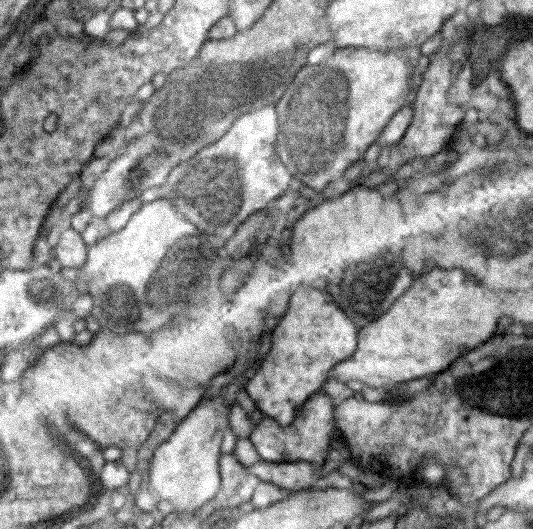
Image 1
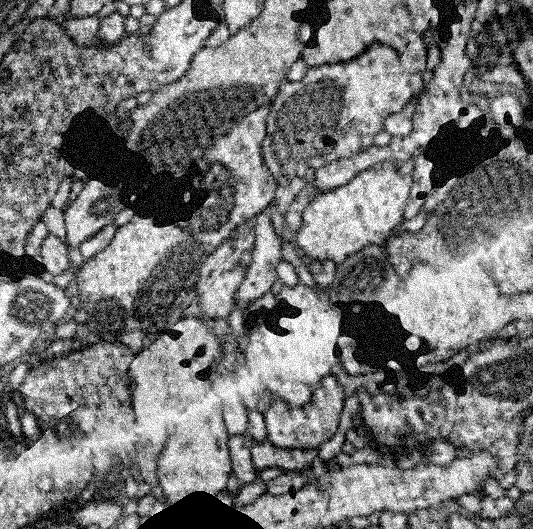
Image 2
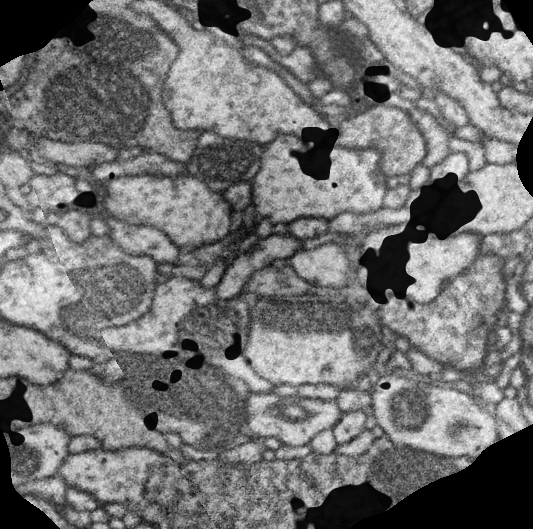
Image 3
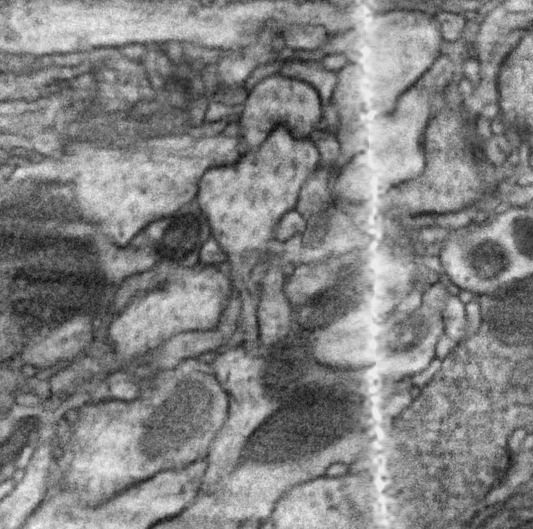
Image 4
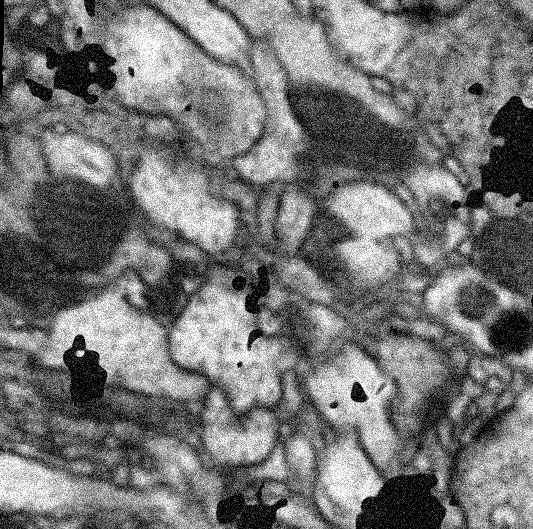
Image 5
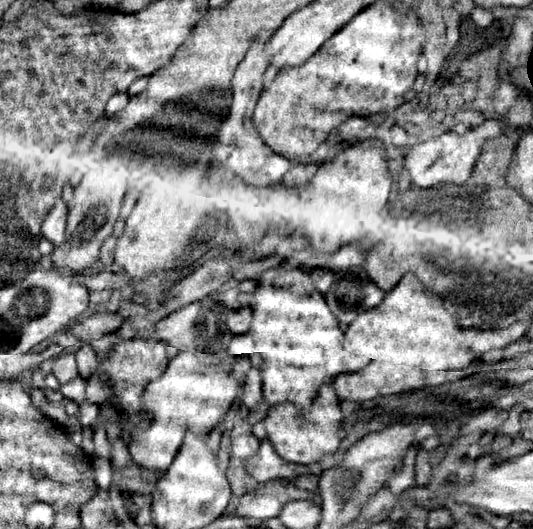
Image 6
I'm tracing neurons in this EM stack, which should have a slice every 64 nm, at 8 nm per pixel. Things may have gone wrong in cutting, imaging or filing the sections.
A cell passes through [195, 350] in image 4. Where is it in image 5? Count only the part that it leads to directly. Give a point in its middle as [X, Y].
[237, 191]

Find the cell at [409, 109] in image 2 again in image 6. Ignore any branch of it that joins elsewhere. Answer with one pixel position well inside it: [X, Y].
[350, 129]

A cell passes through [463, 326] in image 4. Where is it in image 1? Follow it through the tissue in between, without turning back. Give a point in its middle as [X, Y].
[72, 252]

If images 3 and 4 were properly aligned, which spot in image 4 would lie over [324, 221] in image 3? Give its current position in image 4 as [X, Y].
[292, 209]

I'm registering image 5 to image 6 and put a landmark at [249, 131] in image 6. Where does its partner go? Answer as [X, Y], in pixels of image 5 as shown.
[272, 130]

